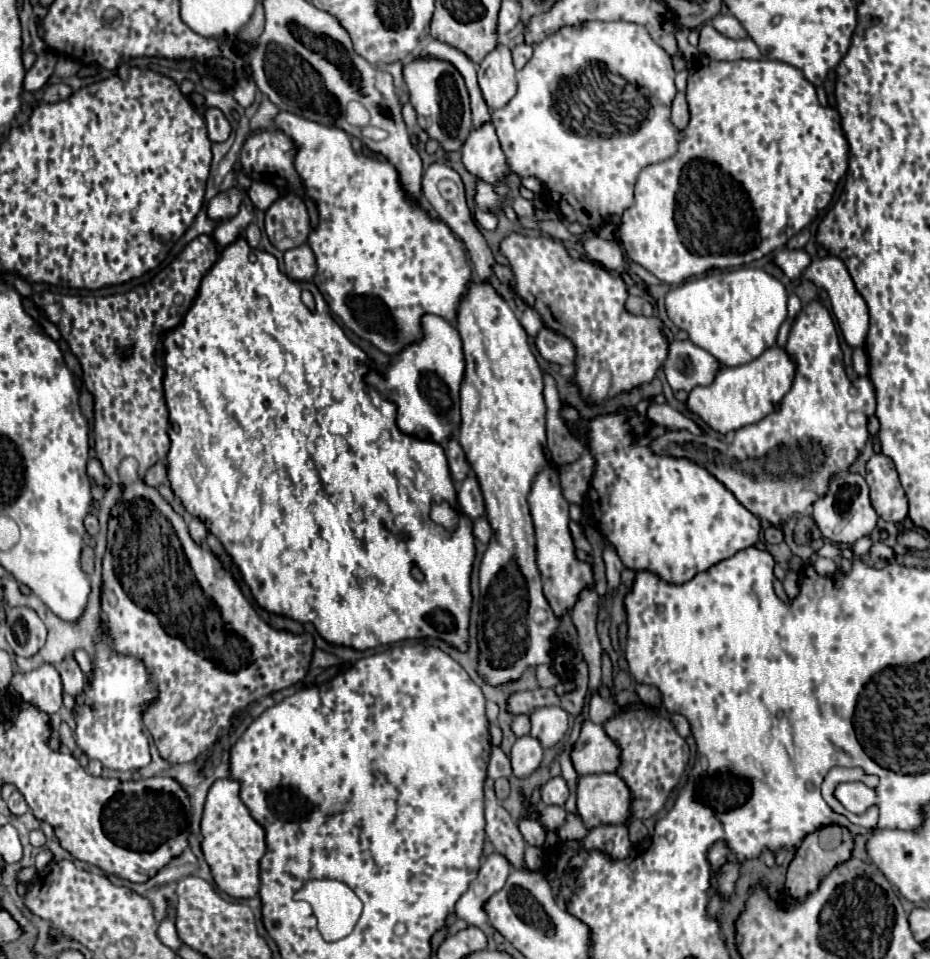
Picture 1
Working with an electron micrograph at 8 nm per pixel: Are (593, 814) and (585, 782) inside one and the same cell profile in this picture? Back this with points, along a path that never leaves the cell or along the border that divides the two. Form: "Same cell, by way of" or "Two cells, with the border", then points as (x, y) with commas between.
Same cell, by way of (586, 798)

